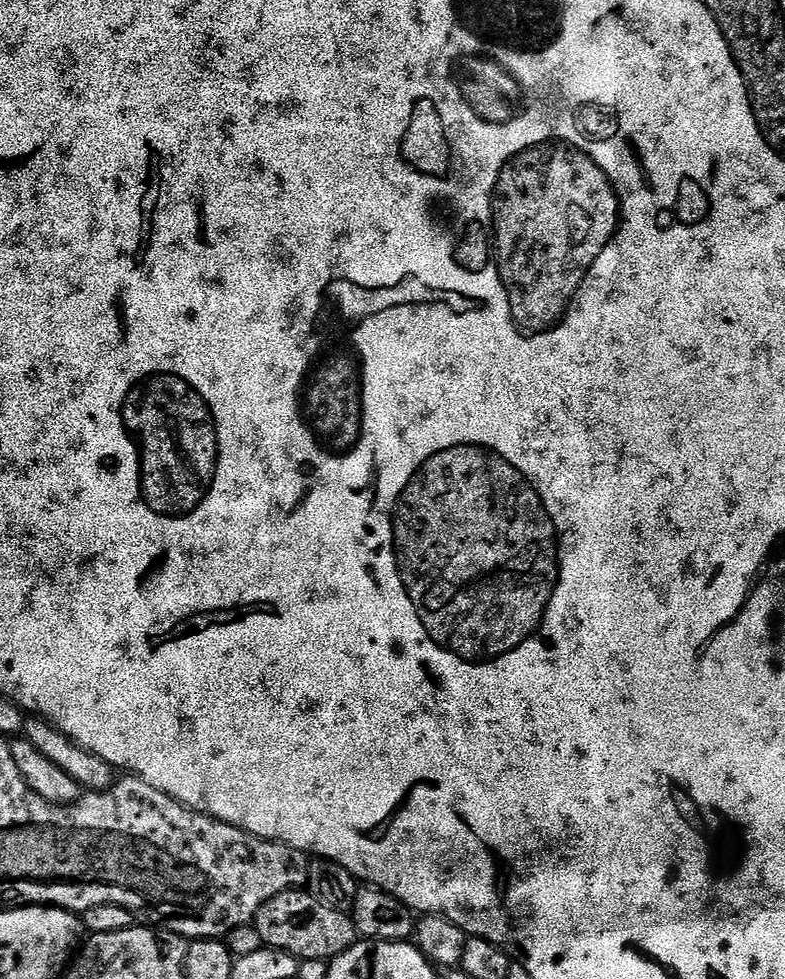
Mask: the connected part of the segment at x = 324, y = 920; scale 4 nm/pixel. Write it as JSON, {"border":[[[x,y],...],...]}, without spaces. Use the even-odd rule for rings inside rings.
{"border":[[[308,890],[283,892],[270,898],[270,902],[266,902],[262,910],[258,910],[254,923],[265,946],[288,951],[299,961],[331,962],[335,956],[341,956],[352,947],[358,939],[356,927],[349,913],[331,908],[319,895]]]}

